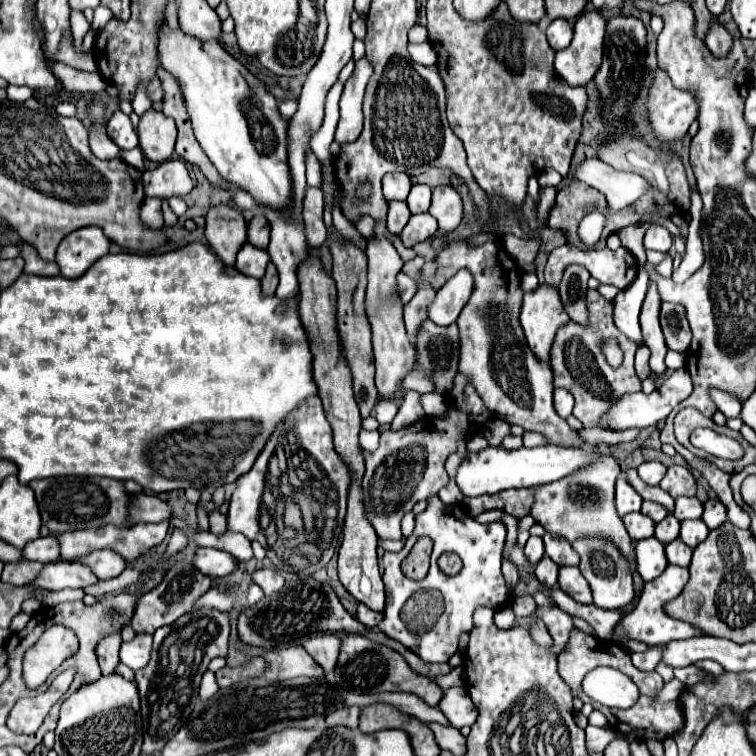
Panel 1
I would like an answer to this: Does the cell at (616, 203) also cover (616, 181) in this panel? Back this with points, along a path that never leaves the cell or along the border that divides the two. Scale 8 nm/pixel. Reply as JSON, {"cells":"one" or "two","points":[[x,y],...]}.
{"cells":"one","points":[[616,192]]}

